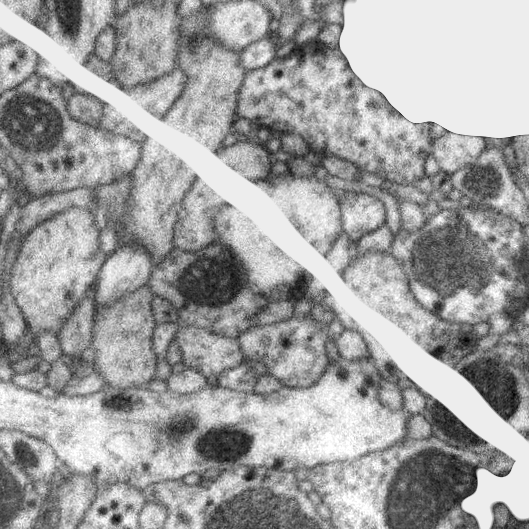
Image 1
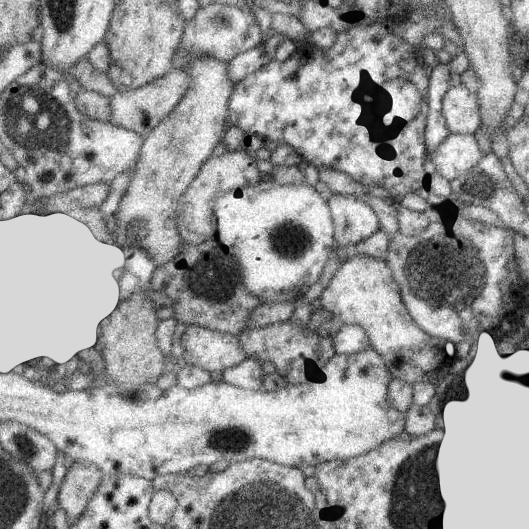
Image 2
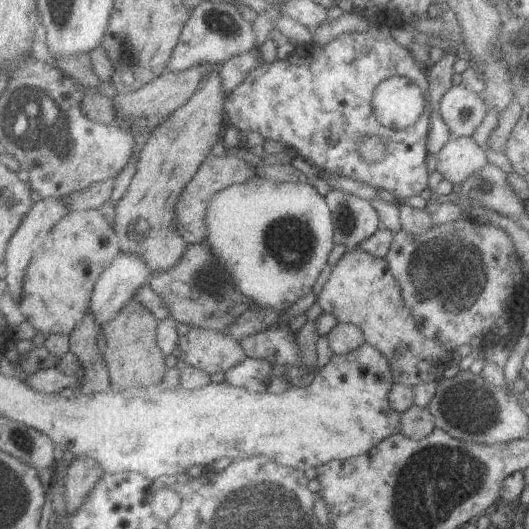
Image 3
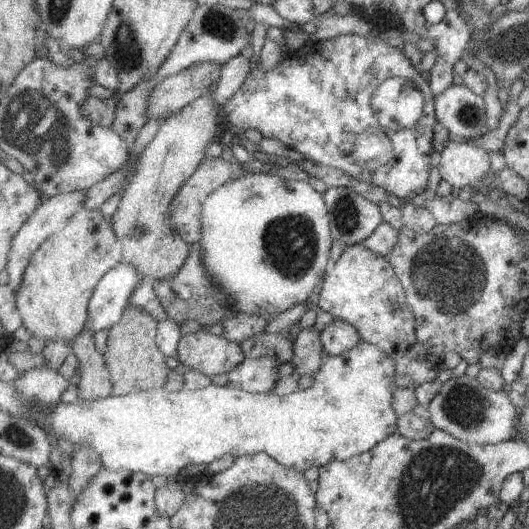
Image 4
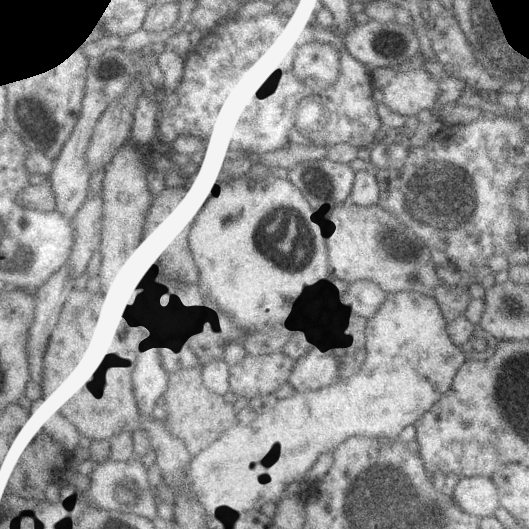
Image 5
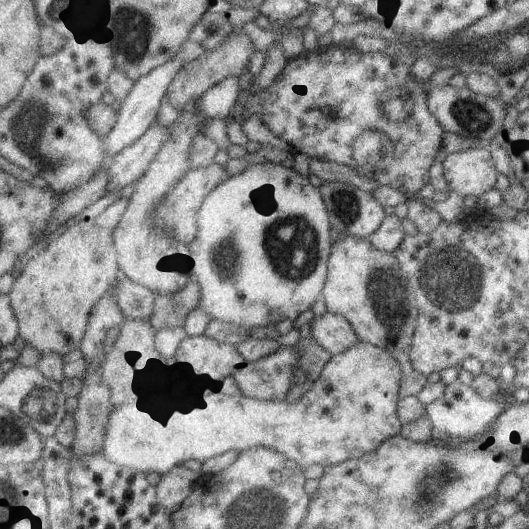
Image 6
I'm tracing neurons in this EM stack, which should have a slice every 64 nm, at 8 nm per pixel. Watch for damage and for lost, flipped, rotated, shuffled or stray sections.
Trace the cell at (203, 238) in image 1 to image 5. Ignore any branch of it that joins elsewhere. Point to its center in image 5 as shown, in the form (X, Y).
(176, 259)

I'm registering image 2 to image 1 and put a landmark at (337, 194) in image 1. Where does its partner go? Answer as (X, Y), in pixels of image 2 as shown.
(328, 204)

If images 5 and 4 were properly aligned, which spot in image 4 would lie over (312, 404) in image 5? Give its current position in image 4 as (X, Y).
(241, 405)

